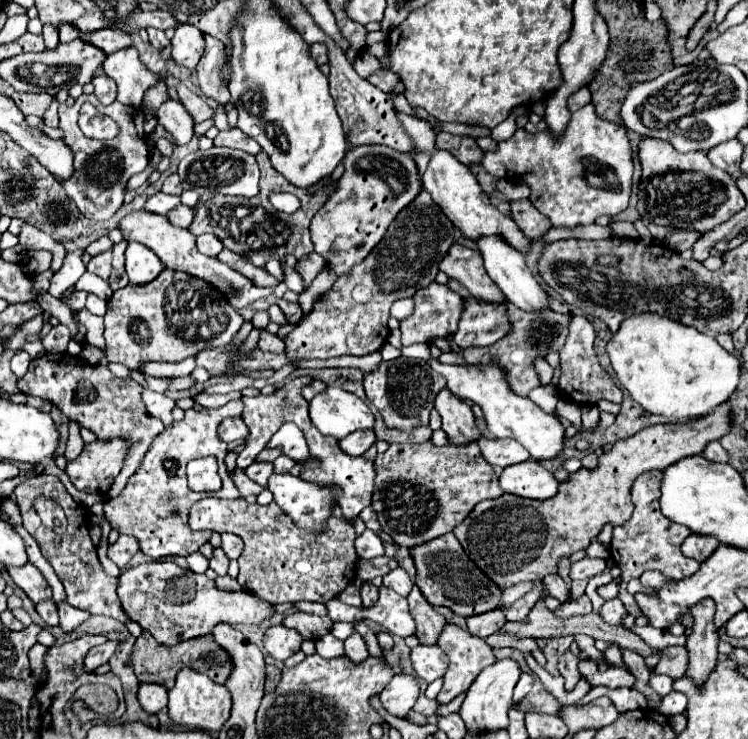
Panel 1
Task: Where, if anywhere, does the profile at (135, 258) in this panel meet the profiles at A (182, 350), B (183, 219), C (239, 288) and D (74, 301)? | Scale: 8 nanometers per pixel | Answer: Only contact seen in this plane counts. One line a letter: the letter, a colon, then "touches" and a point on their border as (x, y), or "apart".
A: touches (149, 282)
B: apart
C: touches (150, 250)
D: apart

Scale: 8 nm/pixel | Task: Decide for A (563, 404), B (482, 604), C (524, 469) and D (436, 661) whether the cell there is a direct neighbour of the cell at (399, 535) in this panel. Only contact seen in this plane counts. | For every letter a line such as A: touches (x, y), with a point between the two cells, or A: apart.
A: apart
B: touches (432, 539)
C: touches (500, 485)
D: apart

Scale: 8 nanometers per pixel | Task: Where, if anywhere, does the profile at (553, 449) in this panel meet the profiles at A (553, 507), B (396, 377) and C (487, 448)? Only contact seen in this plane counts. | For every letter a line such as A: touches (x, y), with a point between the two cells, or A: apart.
A: apart
B: touches (437, 372)
C: touches (514, 440)

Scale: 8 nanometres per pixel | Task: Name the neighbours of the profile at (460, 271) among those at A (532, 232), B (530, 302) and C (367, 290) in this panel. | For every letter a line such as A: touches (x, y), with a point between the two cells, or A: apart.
A: apart
B: touches (490, 276)
C: touches (442, 258)

